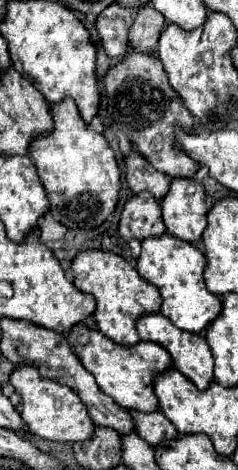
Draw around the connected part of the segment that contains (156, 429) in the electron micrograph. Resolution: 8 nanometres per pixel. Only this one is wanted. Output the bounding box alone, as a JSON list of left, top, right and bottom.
[129,409,177,447]

